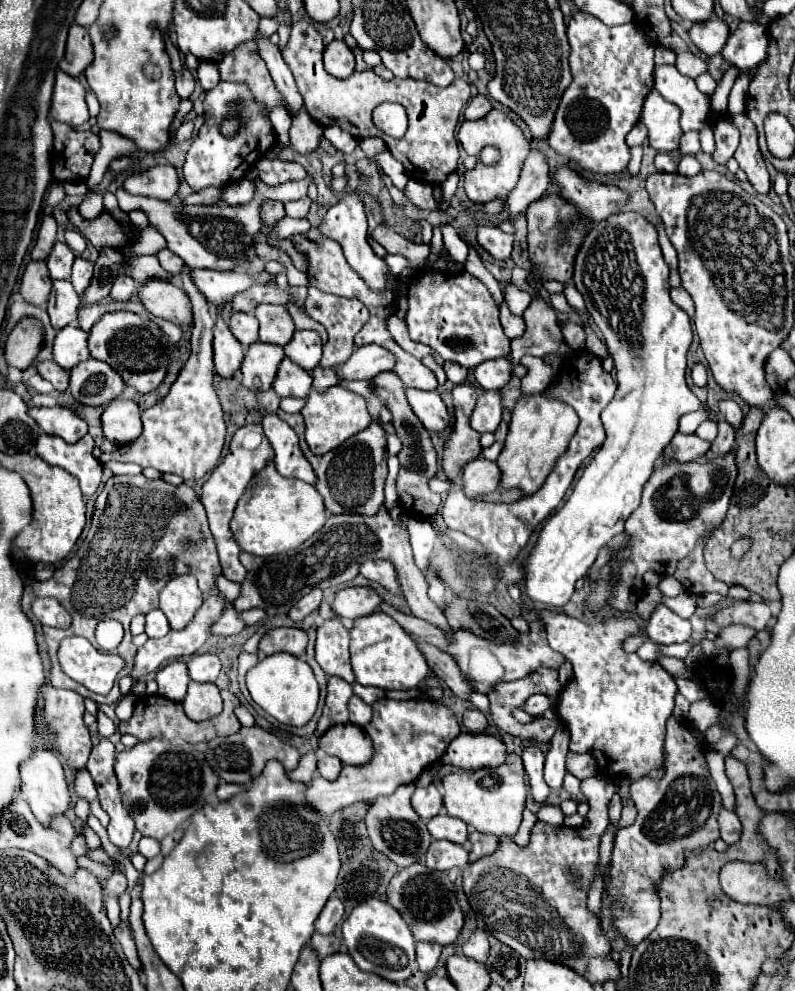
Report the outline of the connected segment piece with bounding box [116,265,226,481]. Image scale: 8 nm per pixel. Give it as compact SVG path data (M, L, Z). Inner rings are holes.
M184 265L178 273L178 285L186 291L194 305L194 325L192 325L192 353L186 365L182 367L176 383L170 393L156 403L154 407L142 413L144 431L142 435L130 443L118 447L118 461L132 461L140 467L154 467L160 473L180 475L184 481L202 479L208 471L212 471L218 463L218 457L224 447L226 423L222 417L222 405L214 391L214 363L212 363L212 329L216 317L210 315L206 307L206 297L198 291L190 277L190 267Z

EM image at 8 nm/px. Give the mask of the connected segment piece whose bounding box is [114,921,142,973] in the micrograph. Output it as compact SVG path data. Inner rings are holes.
M122 921L122 923L114 929L114 935L116 935L116 939L122 943L122 949L124 949L124 953L126 953L128 963L130 963L130 965L140 973L140 971L142 971L142 963L140 963L140 959L138 959L136 947L134 947L134 937L132 937L130 927Z

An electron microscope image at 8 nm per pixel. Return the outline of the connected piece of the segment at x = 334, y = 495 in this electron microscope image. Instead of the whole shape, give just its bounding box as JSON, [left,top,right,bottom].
[278,411,386,515]

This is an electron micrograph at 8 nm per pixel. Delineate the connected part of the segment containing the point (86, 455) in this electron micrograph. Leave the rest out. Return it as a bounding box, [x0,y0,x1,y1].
[36,433,102,497]

